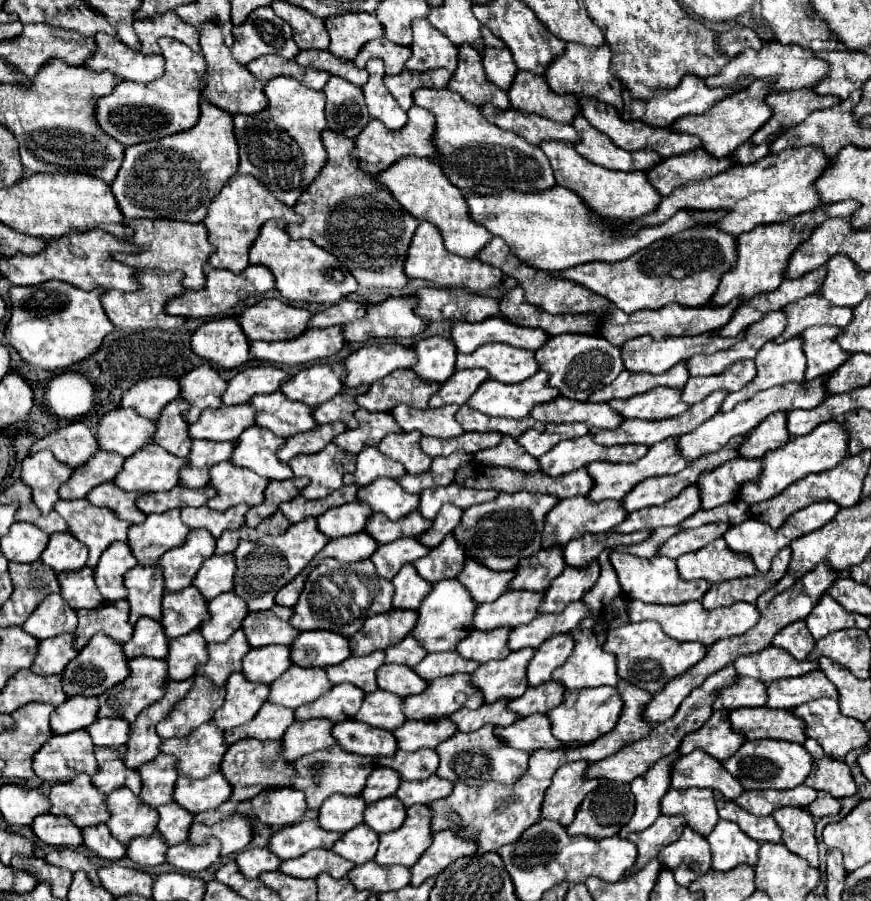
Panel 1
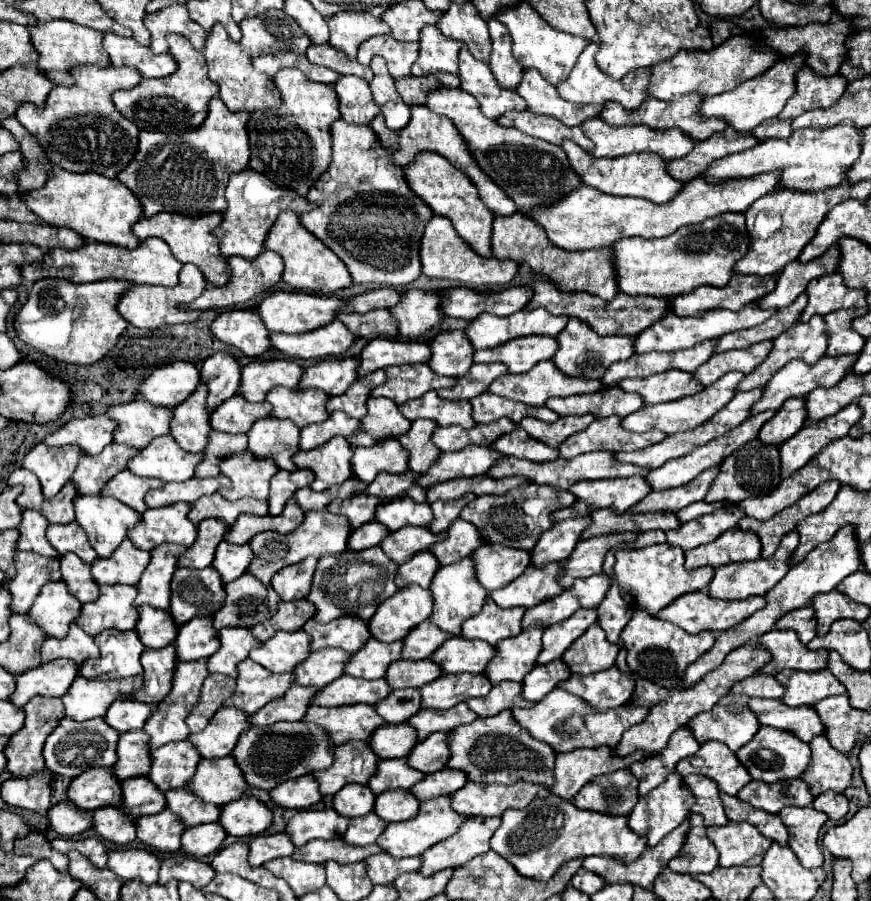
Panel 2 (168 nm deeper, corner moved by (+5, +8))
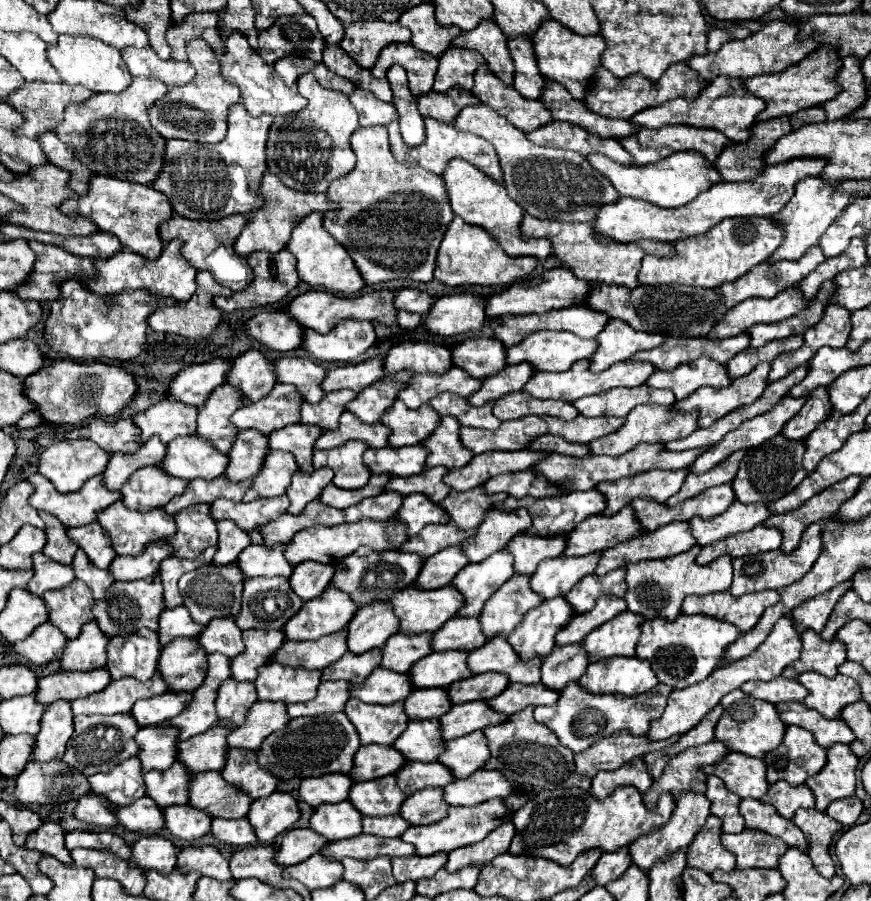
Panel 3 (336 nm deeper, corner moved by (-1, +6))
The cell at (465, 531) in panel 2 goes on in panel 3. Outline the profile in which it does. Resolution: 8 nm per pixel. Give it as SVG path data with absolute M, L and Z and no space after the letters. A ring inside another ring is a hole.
M488 510L484 522L476 528L476 534L470 536L462 544L462 552L468 562L482 562L490 554L502 550L512 536L524 532L530 526L530 516L526 510L518 510L514 514Z

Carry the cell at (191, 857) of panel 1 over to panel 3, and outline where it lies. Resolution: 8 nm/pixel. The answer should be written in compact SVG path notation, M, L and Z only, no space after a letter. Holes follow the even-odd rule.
M214 818L210 834L226 846L248 846L248 844L258 842L254 836L254 830L246 818L240 818L240 820Z

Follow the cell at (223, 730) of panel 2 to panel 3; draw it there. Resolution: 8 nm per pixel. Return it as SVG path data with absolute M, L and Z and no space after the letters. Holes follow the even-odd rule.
M256 702L250 706L244 724L228 734L228 746L256 750L268 734L284 728L286 722L284 702Z

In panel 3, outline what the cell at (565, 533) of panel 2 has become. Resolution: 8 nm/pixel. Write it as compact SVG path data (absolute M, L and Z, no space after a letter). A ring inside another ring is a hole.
M630 506L612 516L592 516L566 534L564 556L584 556L606 550L616 542L626 542L642 534Z

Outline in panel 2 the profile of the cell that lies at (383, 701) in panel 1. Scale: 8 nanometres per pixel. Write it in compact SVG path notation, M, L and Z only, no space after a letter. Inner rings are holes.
M404 688L404 690L392 690L392 694L386 700L376 704L376 710L388 724L400 724L418 714L420 704L422 704L420 690Z

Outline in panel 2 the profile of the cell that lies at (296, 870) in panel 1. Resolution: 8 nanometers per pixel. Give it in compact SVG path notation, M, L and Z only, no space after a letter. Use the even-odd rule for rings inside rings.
M342 838L338 840L312 840L310 844L298 848L294 852L294 858L300 862L328 862L328 860L336 860L342 864L350 864L350 862L360 862L366 860L372 854L382 852L382 846L378 844L370 844L370 846L352 846L346 844Z

